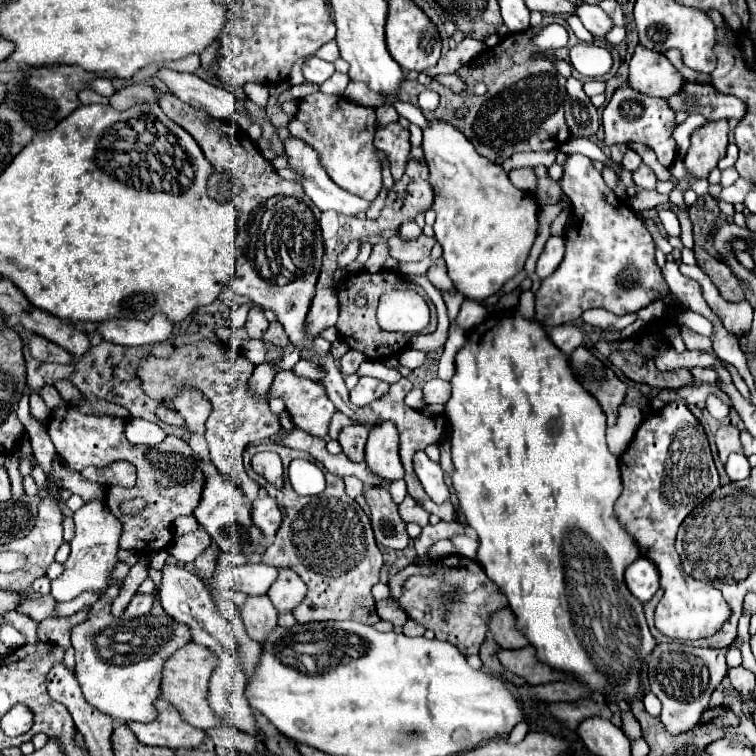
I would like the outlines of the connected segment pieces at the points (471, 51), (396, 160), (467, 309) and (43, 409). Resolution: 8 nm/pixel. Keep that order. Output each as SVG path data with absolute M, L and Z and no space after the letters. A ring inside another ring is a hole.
M465 38L461 44L457 44L455 48L451 48L439 62L437 66L429 68L425 74L427 76L437 76L437 74L451 74L451 72L457 72L463 64L471 62L473 58L477 58L481 52L485 50L485 44L479 42L479 40L473 40L473 38Z
M391 122L383 128L377 128L375 134L375 146L377 150L383 150L389 160L389 168L395 180L399 180L405 172L407 160L409 160L409 130L403 128L399 122Z
M465 300L461 304L461 310L459 310L459 316L457 316L457 324L465 330L471 330L473 326L481 324L487 316L487 308L475 300Z
M31 394L29 406L31 406L31 416L37 422L45 422L49 418L49 414L51 414L51 410L45 406L45 402L43 402L43 398L39 394Z

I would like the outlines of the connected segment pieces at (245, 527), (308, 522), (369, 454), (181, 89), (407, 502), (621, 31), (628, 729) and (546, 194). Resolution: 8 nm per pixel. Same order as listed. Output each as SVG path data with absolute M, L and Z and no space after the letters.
M219 472L205 476L205 488L201 492L201 504L195 508L195 518L201 526L205 526L209 536L217 542L223 552L239 552L253 556L257 544L263 538L257 526L253 526L251 510L245 506L245 496L241 494L241 490L227 478L223 478L223 474Z
M325 472L325 478L327 486L317 496L299 496L289 482L281 490L259 482L283 512L281 528L275 542L265 550L263 562L275 568L291 568L307 584L305 600L293 612L299 624L323 620L375 624L381 618L375 612L371 588L379 582L379 570L383 566L381 550L375 544L369 516L347 496L343 480L331 472Z
M377 424L371 428L367 446L365 446L365 464L385 480L385 488L393 482L403 478L403 464L399 460L399 440L395 424Z
M159 68L155 72L157 80L161 80L177 98L185 100L193 108L207 112L213 118L229 118L235 112L235 98L223 86L211 84L195 74L183 74L169 68Z
M405 496L405 500L399 504L399 516L405 522L415 522L419 526L427 526L429 524L429 514L411 496Z
M614 25L613 28L606 34L606 40L612 46L617 46L624 42L626 38L626 30L624 27Z
M622 711L621 718L623 722L622 730L629 739L642 737L640 724L630 711Z
M537 166L537 178L539 178L539 186L537 186L537 202L539 202L539 206L557 204L561 194L563 194L563 190L557 186L557 182L553 182L547 176L545 166Z

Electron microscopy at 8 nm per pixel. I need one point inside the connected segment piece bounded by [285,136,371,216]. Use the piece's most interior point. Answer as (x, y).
(326, 194)

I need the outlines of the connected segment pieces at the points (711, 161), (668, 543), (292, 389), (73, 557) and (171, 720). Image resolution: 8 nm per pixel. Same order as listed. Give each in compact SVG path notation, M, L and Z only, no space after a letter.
M709 120L691 134L691 146L685 156L685 166L695 178L707 178L727 150L727 120Z
M681 400L667 402L659 412L651 414L647 420L641 422L629 448L621 454L619 466L621 466L623 494L615 502L615 514L619 518L621 528L625 528L629 536L633 536L641 556L649 558L659 570L659 586L663 590L663 598L655 608L657 630L669 636L671 640L697 640L697 638L713 636L717 630L721 630L731 610L717 588L699 582L683 572L681 558L675 550L675 534L681 522L689 516L689 512L697 504L701 504L707 496L711 496L711 492L719 486L719 474L713 464L713 456L709 456L709 442L701 422L691 414L691 410Z
M271 362L277 372L275 372L275 378L273 378L273 384L271 384L271 398L281 398L285 402L285 408L293 420L293 424L313 436L327 436L327 430L329 430L329 422L333 418L333 414L337 412L333 408L333 402L327 400L325 396L325 388L321 388L321 382L319 380L309 380L309 378L303 378L303 376L297 376L293 370L283 370L277 366L277 362Z
M91 500L73 514L75 538L71 540L71 554L63 564L63 574L51 582L51 596L55 602L77 598L81 592L95 592L103 596L109 588L111 572L117 566L117 550L121 536L121 522L109 512L103 500Z
M159 698L155 702L159 716L153 722L137 724L127 722L127 726L135 732L139 742L147 746L165 746L165 748L197 748L205 740L205 732L187 724L177 708L167 704L167 700Z

